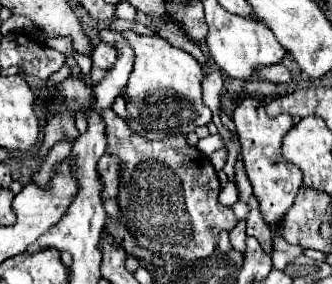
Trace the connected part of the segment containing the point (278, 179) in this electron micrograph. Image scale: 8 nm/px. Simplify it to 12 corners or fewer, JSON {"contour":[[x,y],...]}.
{"contour":[[246,97],[232,121],[248,179],[272,231],[302,187],[282,157],[290,115]]}

